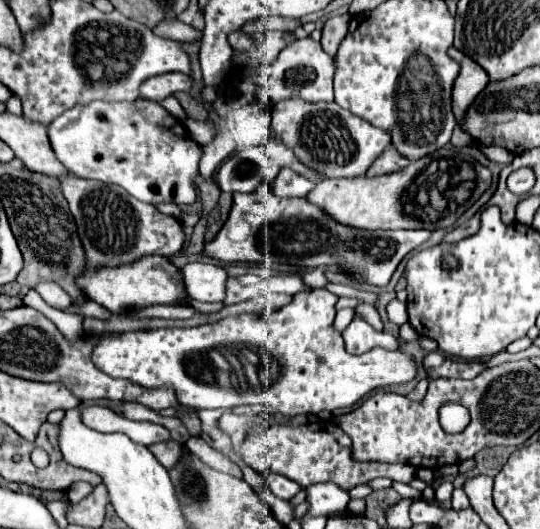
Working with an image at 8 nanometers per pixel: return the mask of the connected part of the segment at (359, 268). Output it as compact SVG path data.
M261 184L257 192L251 194L235 194L233 196L233 208L231 214L217 234L213 242L207 242L203 252L207 256L213 256L221 262L257 262L263 266L269 264L295 264L305 268L319 268L329 264L343 264L347 272L359 276L365 282L371 282L375 286L385 286L397 264L403 260L405 254L409 254L413 248L421 246L425 240L429 240L431 230L353 230L347 226L341 226L333 222L329 216L325 216L317 206L309 204L305 198L277 198L271 192L271 184Z

